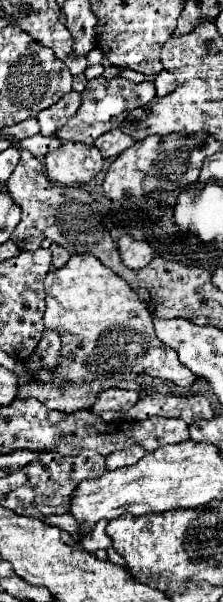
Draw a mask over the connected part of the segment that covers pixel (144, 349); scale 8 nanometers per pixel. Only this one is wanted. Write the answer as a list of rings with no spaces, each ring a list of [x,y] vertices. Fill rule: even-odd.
[[[74,254],[64,268],[48,272],[44,288],[44,324],[46,328],[60,332],[62,354],[60,364],[54,372],[38,370],[34,380],[50,384],[90,382],[96,378],[110,378],[114,374],[134,372],[148,374],[160,380],[170,380],[182,388],[196,382],[196,376],[186,370],[186,366],[182,366],[178,354],[172,348],[166,350],[158,342],[150,312],[138,300],[136,292],[98,258],[90,254]]]

